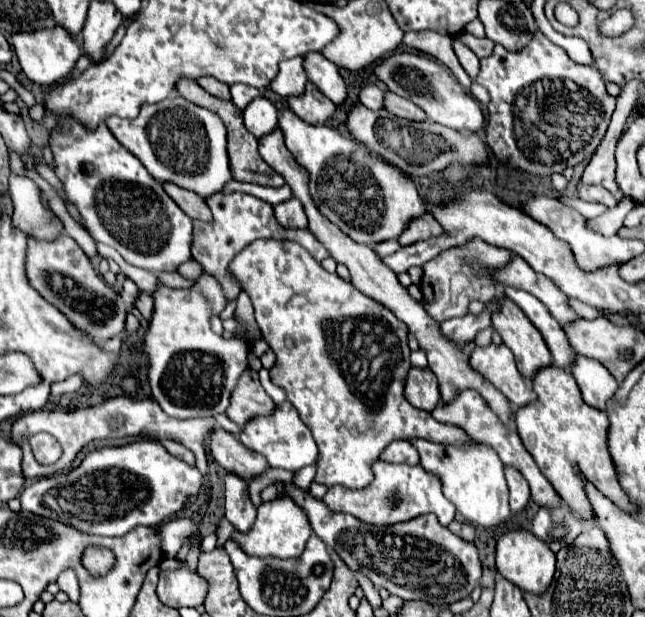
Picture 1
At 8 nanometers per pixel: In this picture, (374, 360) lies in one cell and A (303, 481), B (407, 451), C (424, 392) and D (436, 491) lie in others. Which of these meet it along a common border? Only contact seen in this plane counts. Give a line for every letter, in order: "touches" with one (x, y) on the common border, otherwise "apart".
A: touches (316, 470)
B: touches (388, 445)
C: touches (408, 400)
D: touches (357, 488)

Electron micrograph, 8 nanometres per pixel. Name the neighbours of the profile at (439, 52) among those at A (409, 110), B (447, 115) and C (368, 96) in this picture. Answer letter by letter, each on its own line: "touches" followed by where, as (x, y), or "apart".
A: apart
B: touches (439, 63)
C: apart

